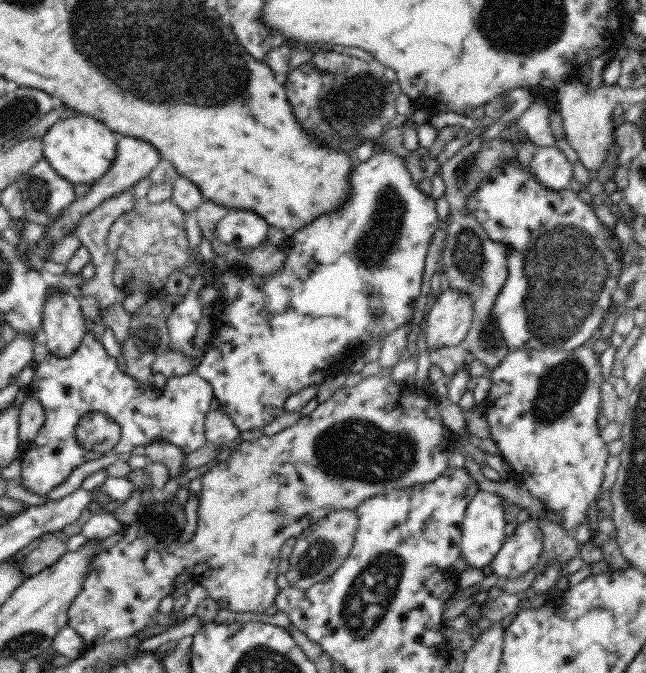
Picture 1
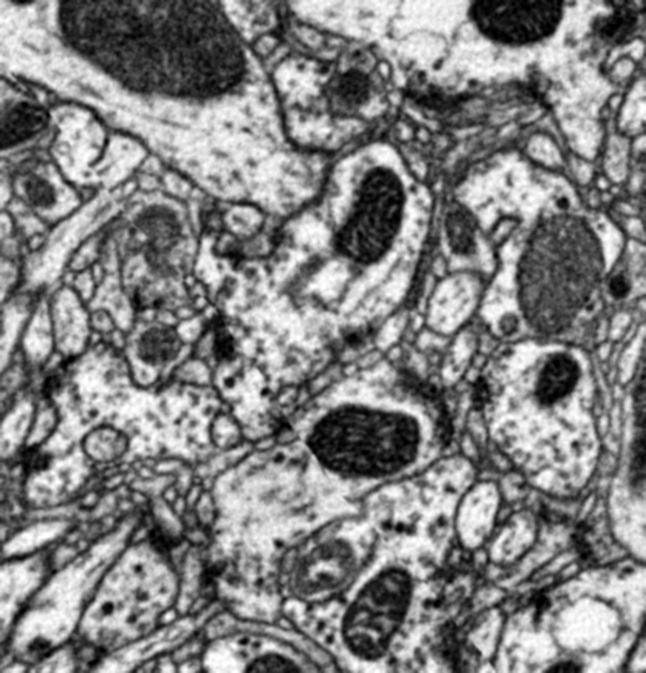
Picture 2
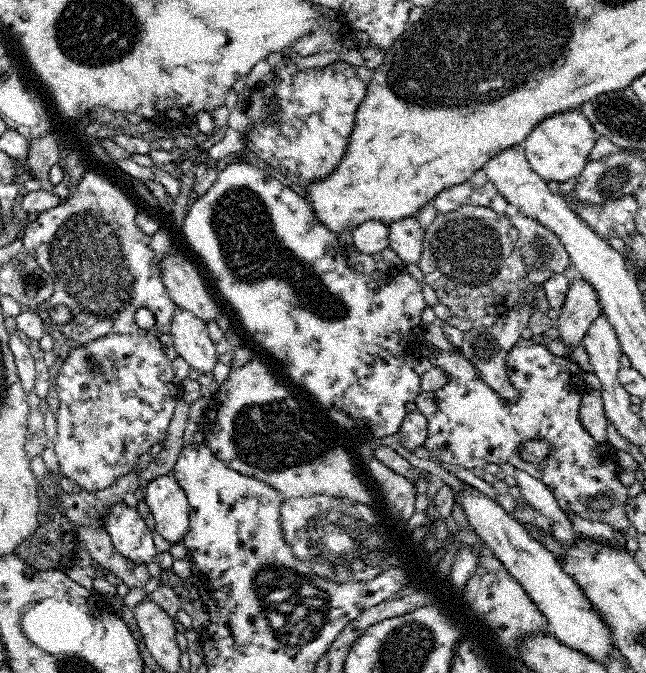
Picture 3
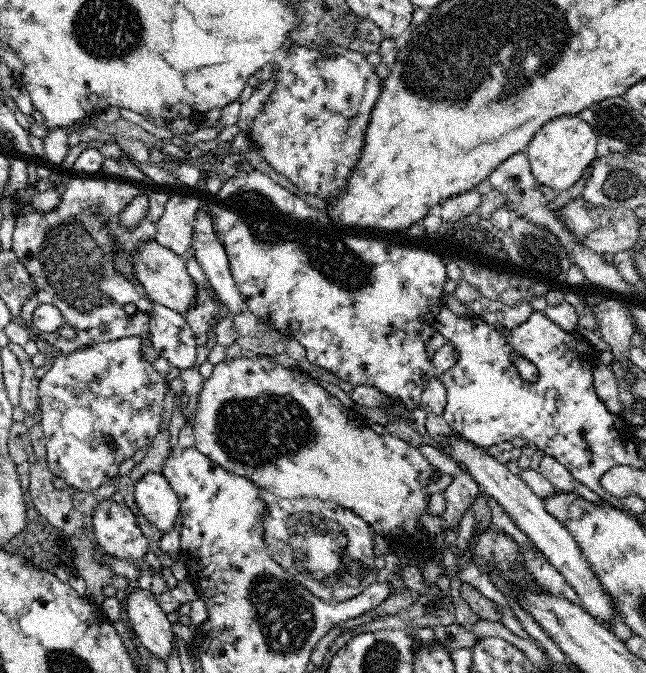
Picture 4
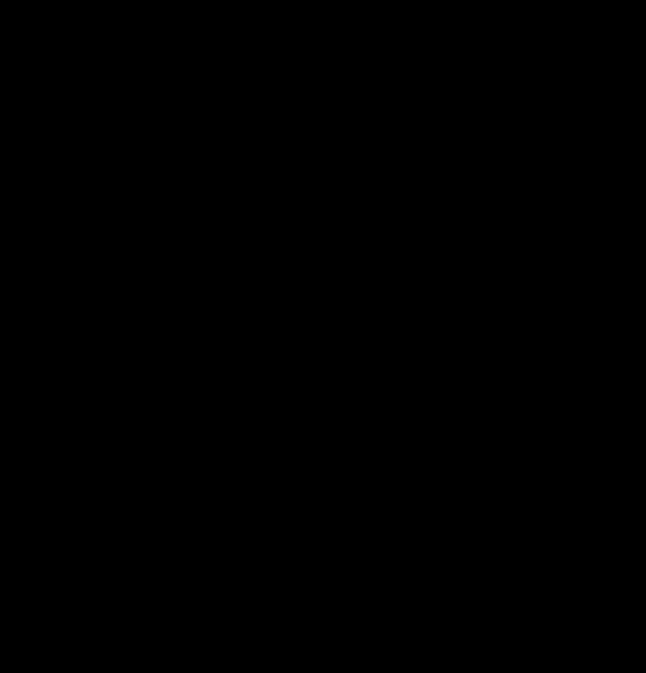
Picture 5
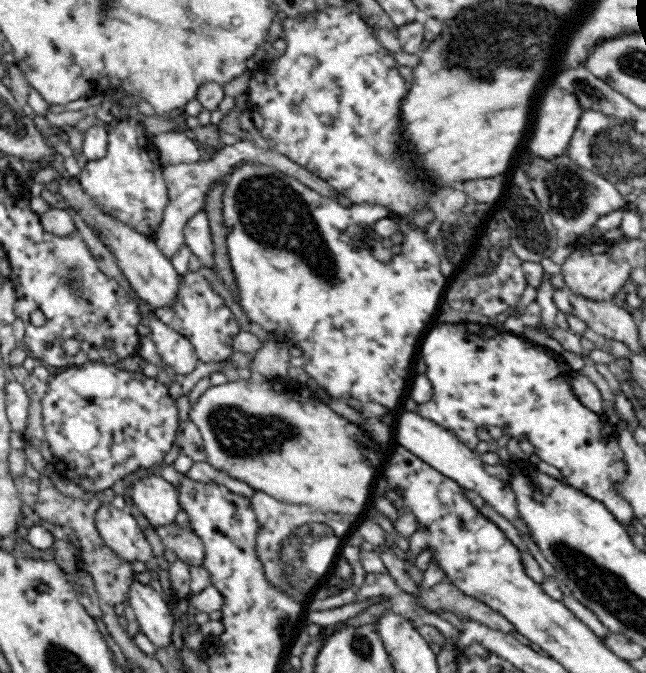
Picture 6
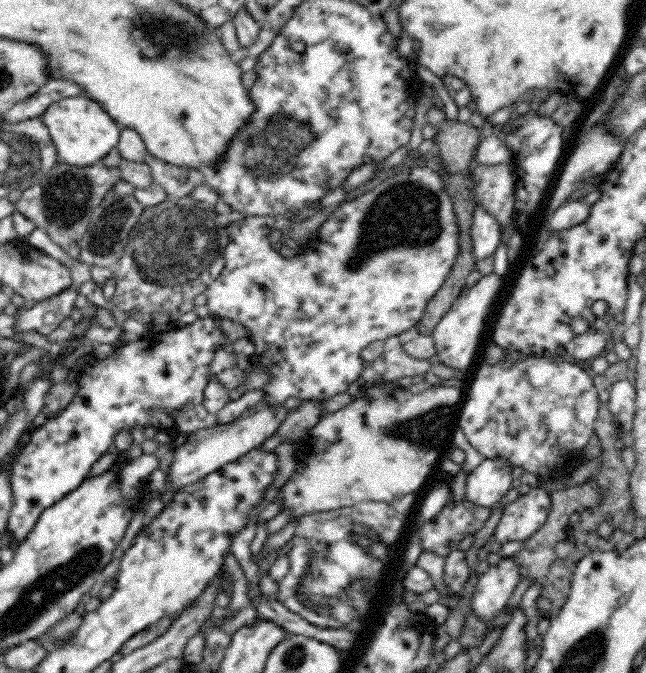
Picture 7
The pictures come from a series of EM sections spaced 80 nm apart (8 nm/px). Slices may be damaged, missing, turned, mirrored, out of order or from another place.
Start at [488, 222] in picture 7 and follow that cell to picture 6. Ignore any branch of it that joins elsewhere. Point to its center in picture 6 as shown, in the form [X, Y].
[197, 237]

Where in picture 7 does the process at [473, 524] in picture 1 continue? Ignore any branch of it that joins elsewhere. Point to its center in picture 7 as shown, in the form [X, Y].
[491, 480]

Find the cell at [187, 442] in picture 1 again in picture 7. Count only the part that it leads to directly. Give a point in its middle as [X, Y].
[158, 384]

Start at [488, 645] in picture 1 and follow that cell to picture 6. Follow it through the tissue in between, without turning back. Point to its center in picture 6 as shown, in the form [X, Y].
[156, 620]

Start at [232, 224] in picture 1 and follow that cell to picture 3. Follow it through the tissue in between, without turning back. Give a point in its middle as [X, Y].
[369, 238]

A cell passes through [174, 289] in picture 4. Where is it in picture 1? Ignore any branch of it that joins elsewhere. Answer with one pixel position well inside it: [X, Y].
[449, 319]

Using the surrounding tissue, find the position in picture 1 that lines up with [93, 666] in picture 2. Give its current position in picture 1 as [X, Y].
[85, 658]

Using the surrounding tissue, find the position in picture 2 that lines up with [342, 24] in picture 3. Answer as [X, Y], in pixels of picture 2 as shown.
[286, 9]

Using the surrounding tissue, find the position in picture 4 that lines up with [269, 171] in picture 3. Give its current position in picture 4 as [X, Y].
[280, 176]

